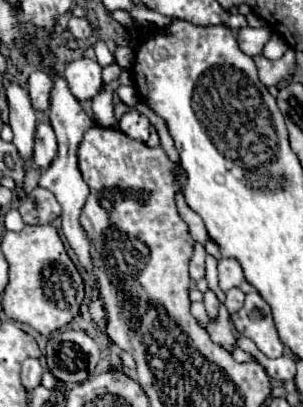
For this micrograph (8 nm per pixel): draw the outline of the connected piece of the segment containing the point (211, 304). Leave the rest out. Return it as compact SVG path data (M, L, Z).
M205 292L205 308L207 308L207 314L209 314L209 320L215 320L217 318L217 308L219 308L219 300L215 296L215 292Z

